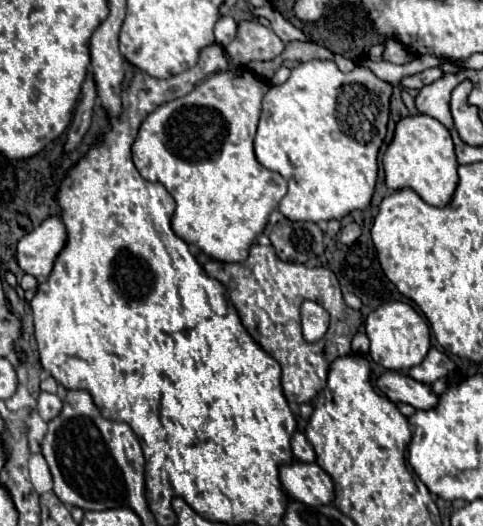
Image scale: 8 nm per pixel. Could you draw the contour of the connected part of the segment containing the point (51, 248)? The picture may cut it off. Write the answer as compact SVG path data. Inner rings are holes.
M51 216L33 232L25 234L17 244L17 264L25 274L47 278L53 270L55 256L65 246L65 226Z

